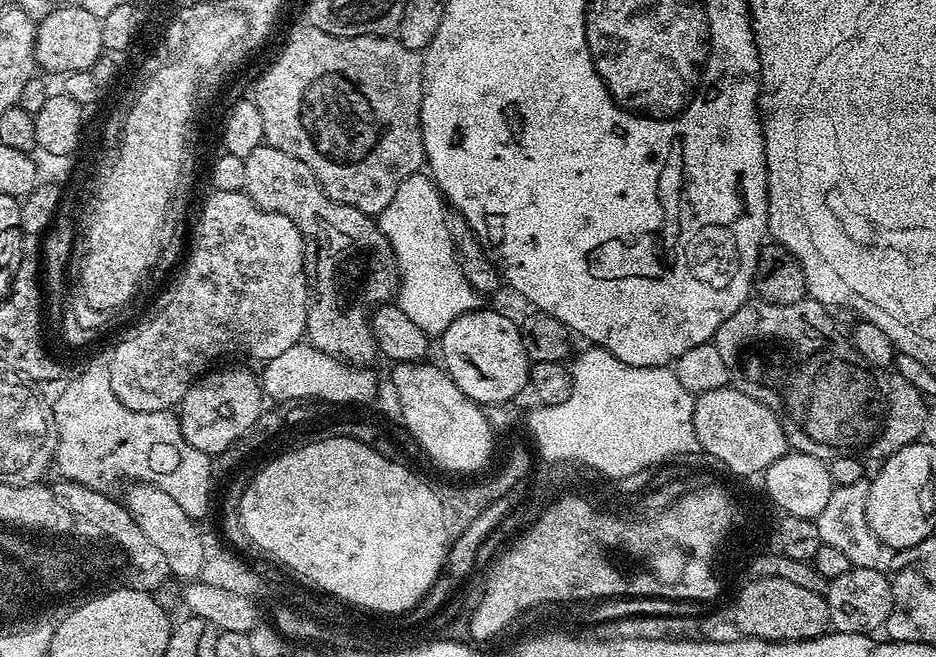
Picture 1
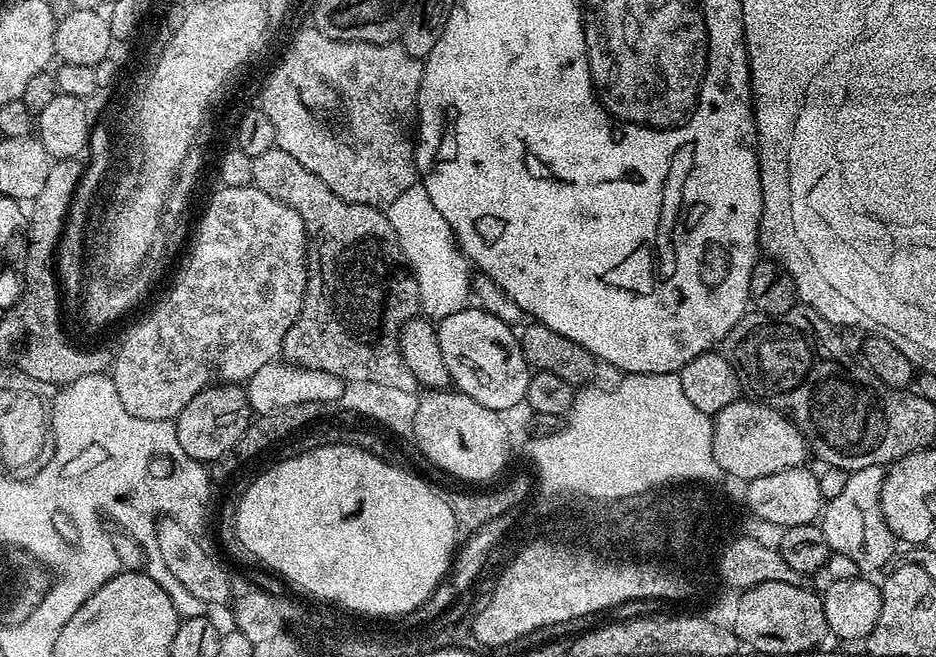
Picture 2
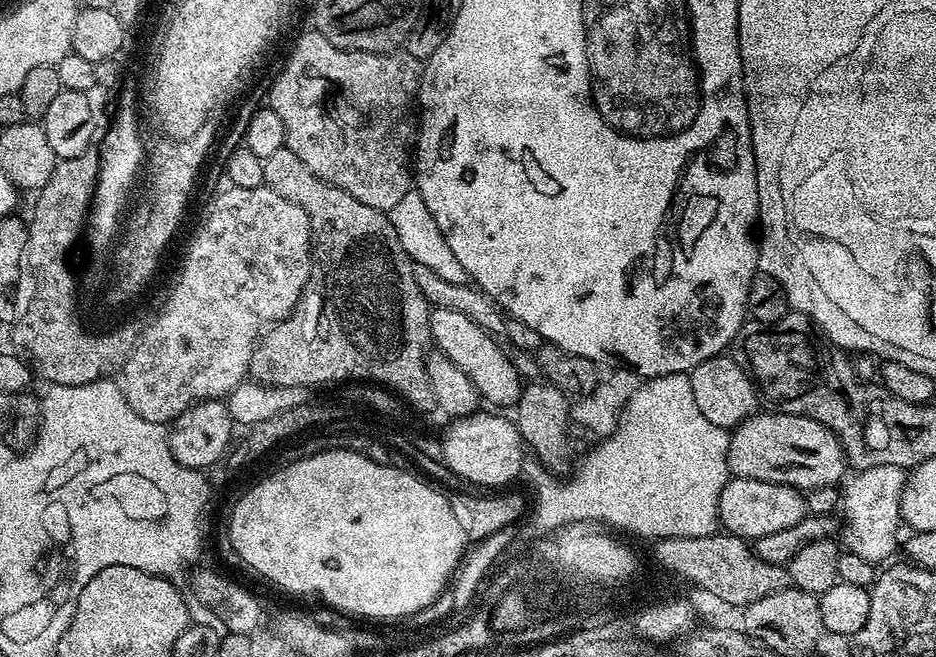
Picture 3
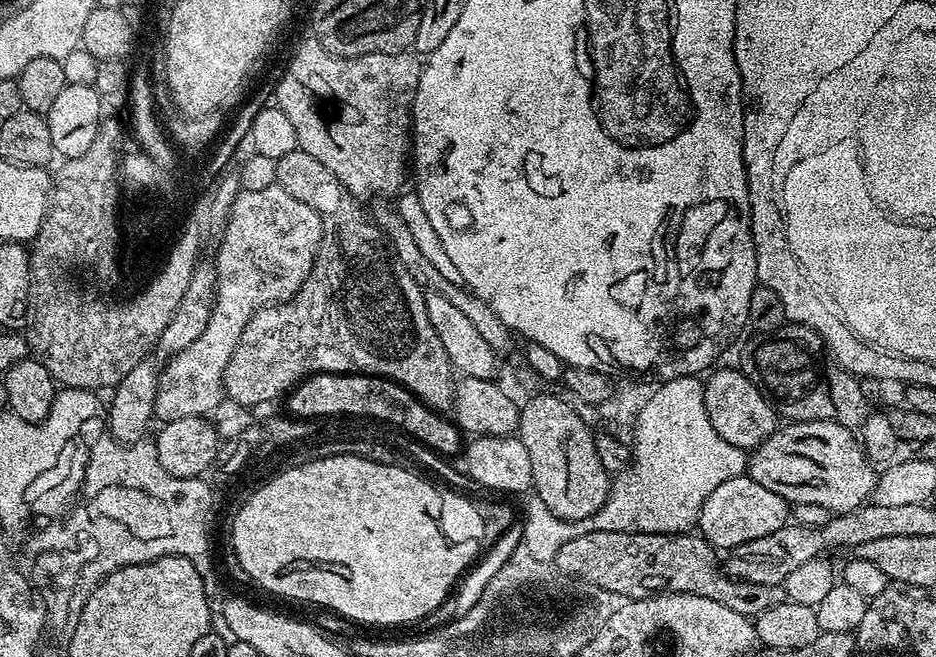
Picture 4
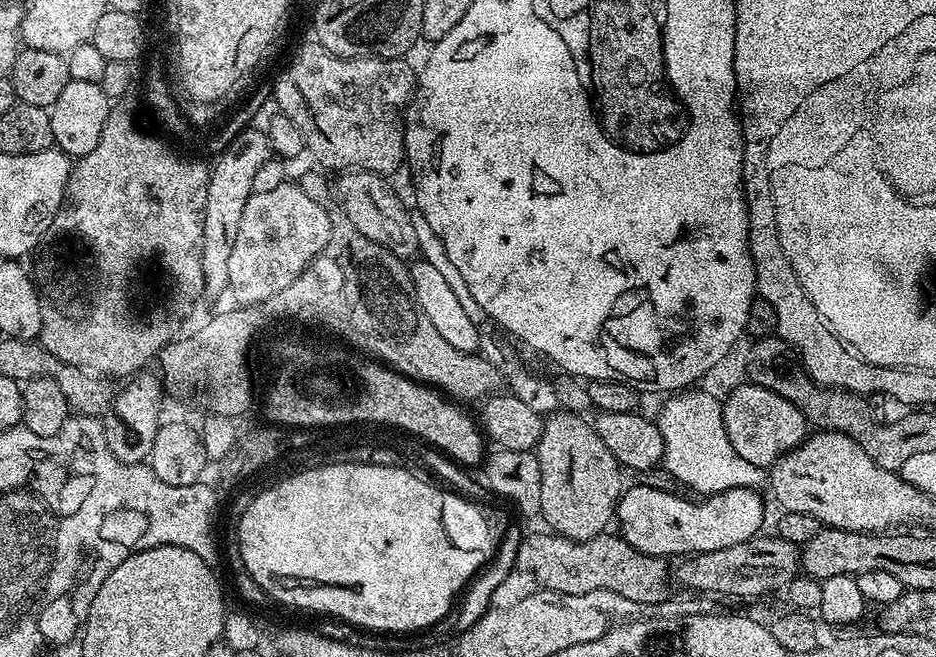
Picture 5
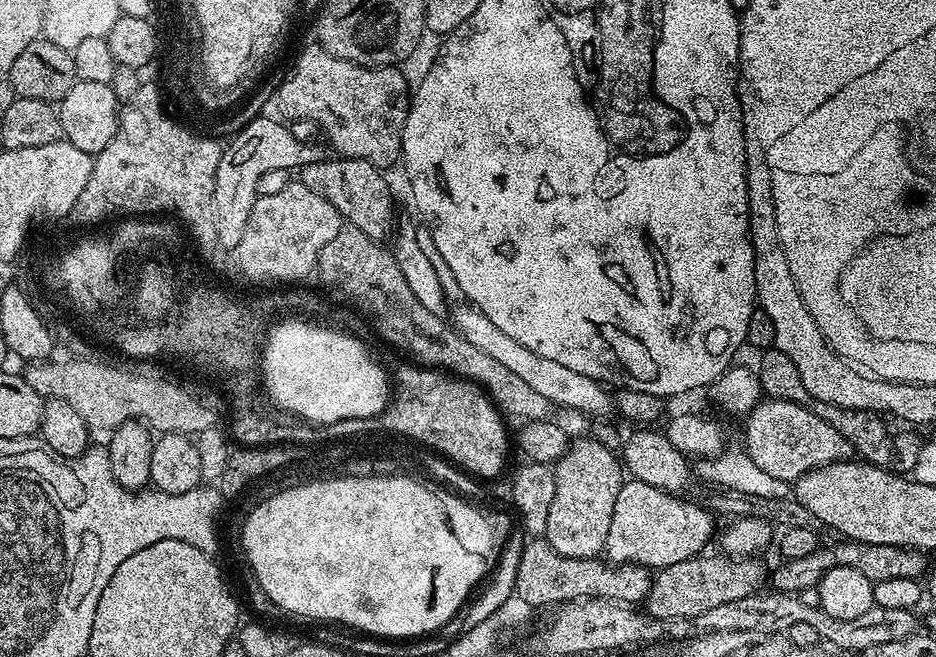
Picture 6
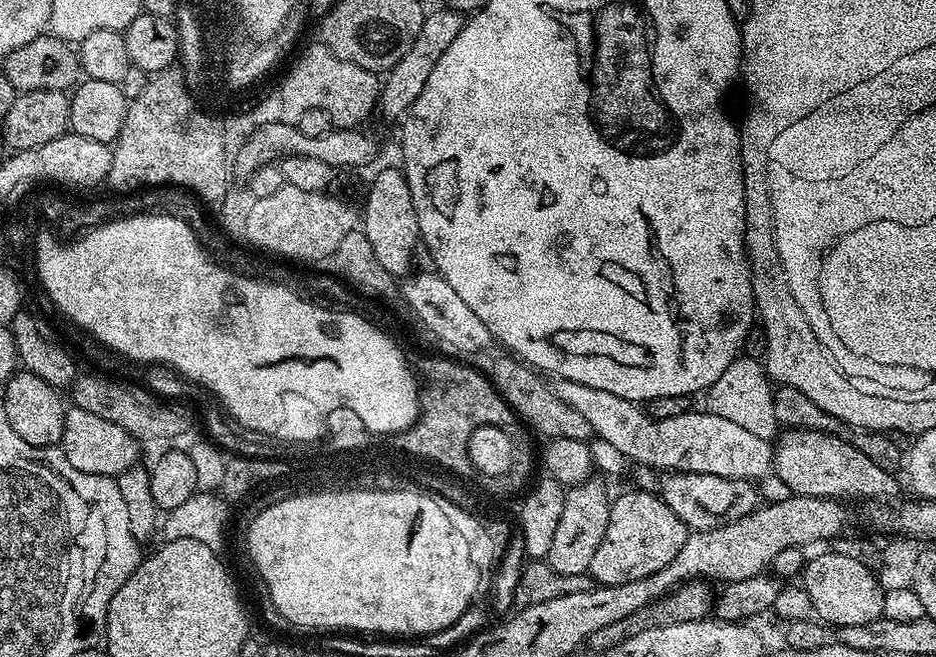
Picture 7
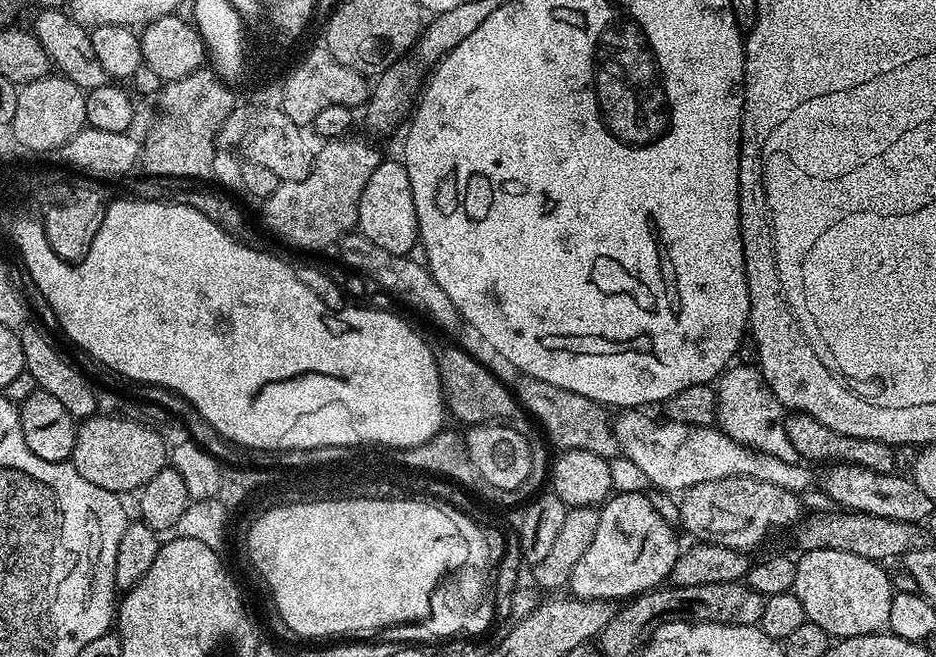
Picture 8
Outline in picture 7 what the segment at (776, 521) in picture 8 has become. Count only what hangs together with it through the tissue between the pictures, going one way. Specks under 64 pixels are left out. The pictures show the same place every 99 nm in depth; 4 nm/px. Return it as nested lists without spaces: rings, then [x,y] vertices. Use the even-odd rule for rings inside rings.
[[[670,472],[660,480],[659,496],[680,521],[692,529],[714,529],[719,525],[748,516],[759,505],[757,487],[748,480],[720,477],[694,472]]]

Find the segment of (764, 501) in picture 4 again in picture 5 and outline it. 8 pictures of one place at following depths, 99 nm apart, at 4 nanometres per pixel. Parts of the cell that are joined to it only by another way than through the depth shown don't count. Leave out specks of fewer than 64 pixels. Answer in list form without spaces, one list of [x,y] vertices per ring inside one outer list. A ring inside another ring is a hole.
[[[636,484],[621,495],[615,519],[618,524],[620,520],[619,535],[644,554],[684,558],[689,554],[723,550],[757,535],[764,524],[764,504],[760,495],[754,488],[735,488],[697,499],[695,504],[672,492]]]

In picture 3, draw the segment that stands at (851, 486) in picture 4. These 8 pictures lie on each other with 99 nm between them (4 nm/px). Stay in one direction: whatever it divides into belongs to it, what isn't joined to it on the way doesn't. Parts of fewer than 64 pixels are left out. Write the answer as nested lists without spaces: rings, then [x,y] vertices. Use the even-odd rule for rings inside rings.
[[[779,410],[767,411],[750,415],[731,429],[728,437],[728,471],[735,479],[785,484],[801,490],[839,485],[845,479],[844,448],[838,437],[822,426],[822,422]]]

